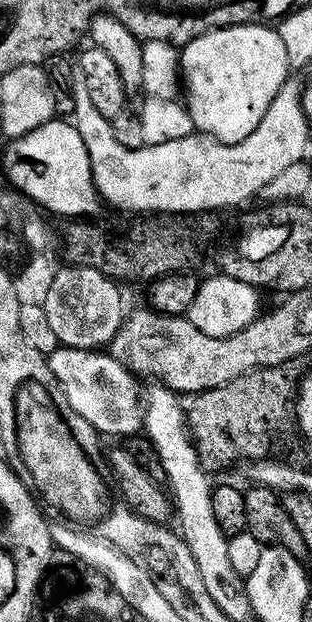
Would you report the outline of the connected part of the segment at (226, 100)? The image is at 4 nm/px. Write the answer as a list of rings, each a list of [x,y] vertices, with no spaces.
[[[266,23],[238,24],[228,28],[218,28],[212,32],[193,38],[181,48],[181,80],[185,85],[185,107],[191,115],[191,123],[202,135],[212,136],[222,144],[236,144],[261,122],[269,109],[269,104],[284,82],[289,79],[289,65],[285,54],[285,42],[281,42],[278,31]]]

